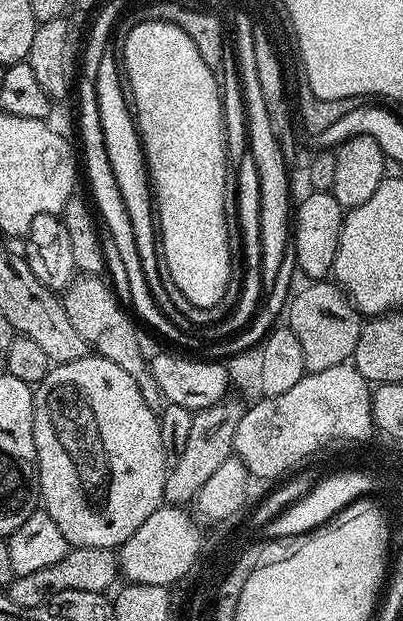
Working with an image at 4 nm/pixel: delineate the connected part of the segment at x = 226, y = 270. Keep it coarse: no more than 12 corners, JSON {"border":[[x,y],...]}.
{"border":[[171,21],[121,64],[162,254],[195,310],[220,303],[220,81]]}

